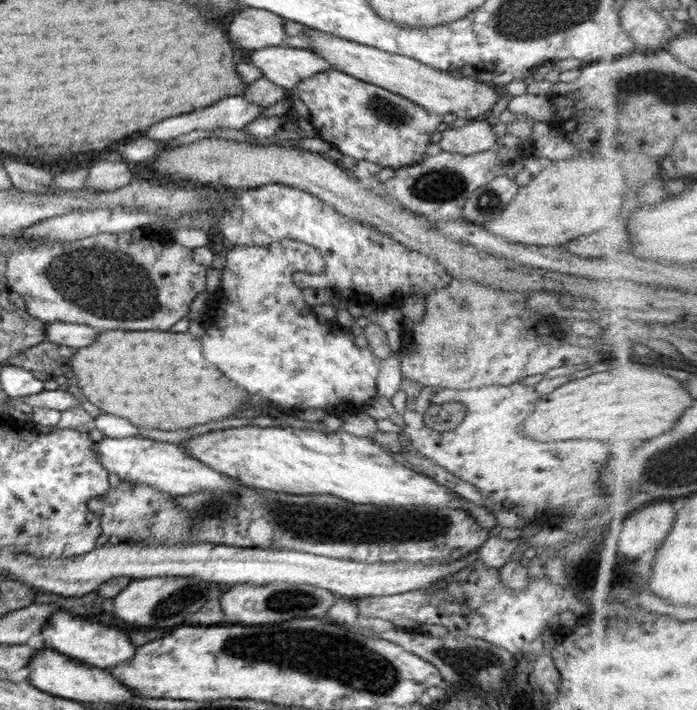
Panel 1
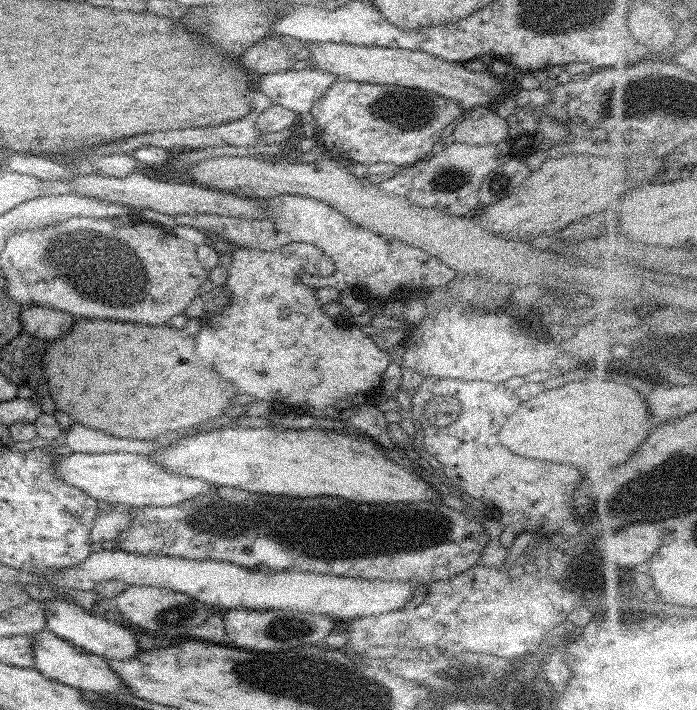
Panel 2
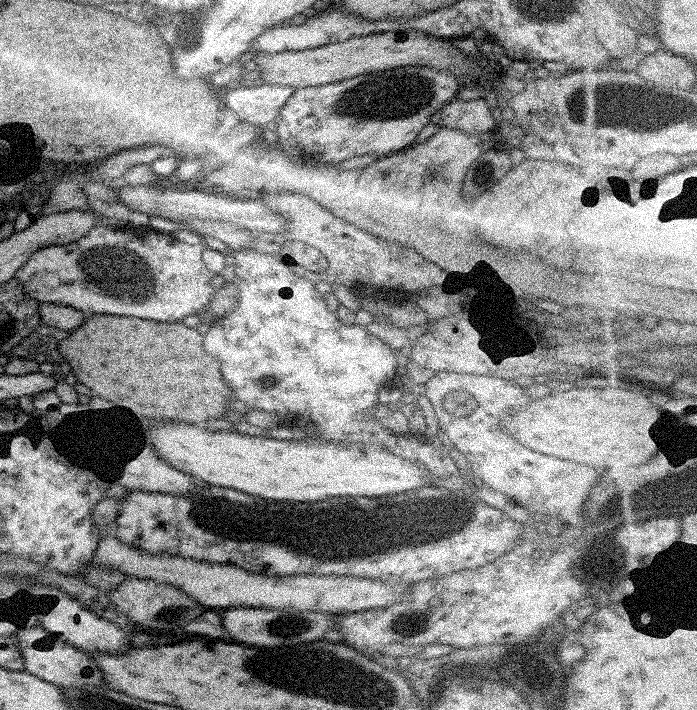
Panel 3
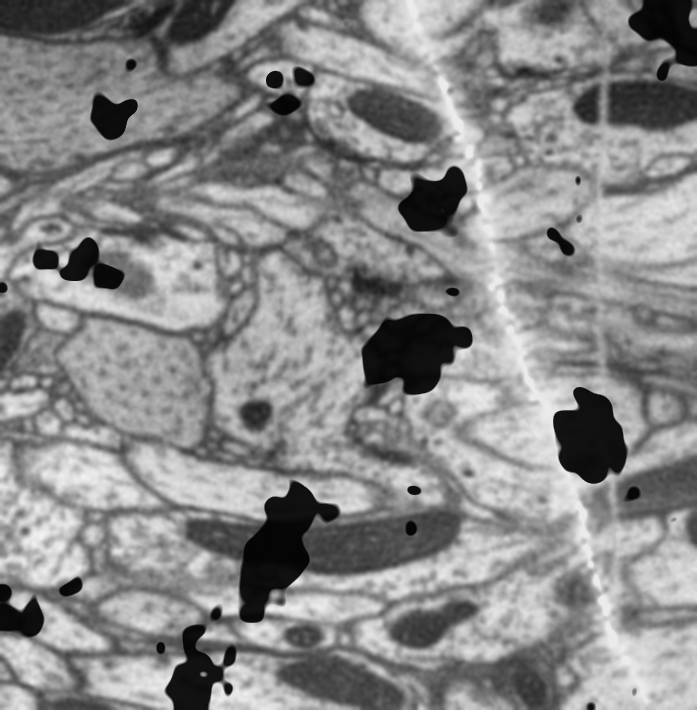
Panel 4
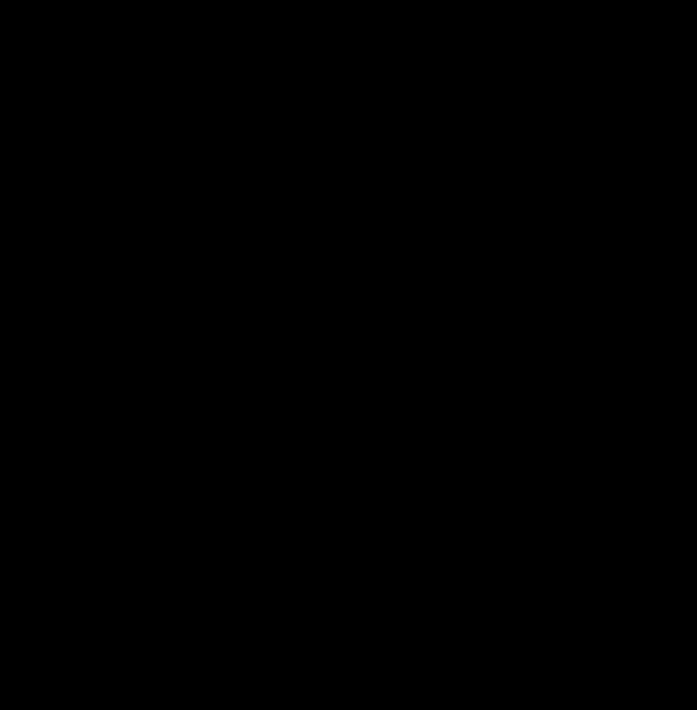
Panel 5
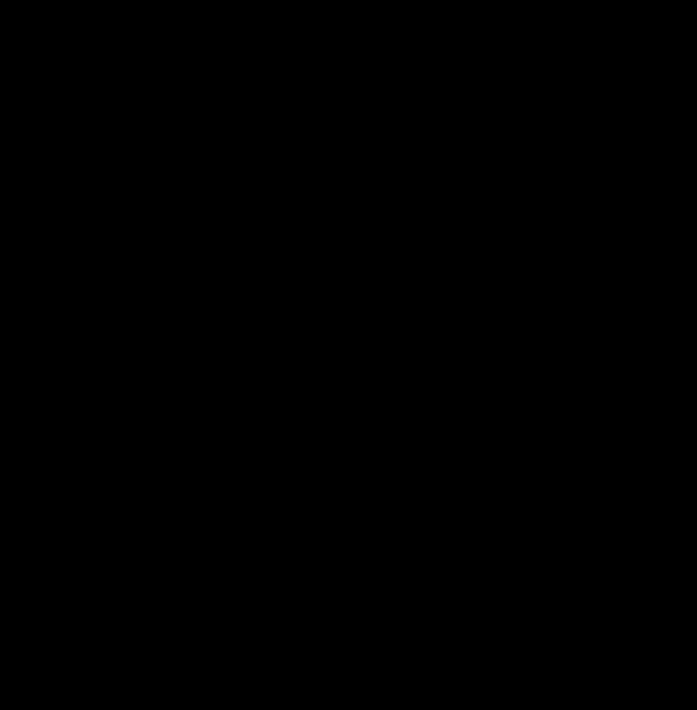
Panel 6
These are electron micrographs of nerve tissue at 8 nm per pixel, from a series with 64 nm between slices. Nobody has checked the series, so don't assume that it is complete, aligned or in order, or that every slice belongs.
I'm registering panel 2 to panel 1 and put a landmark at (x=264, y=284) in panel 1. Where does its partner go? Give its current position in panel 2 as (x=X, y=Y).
(x=266, y=286)

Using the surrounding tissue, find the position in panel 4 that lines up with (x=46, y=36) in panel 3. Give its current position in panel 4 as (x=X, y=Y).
(x=7, y=71)

